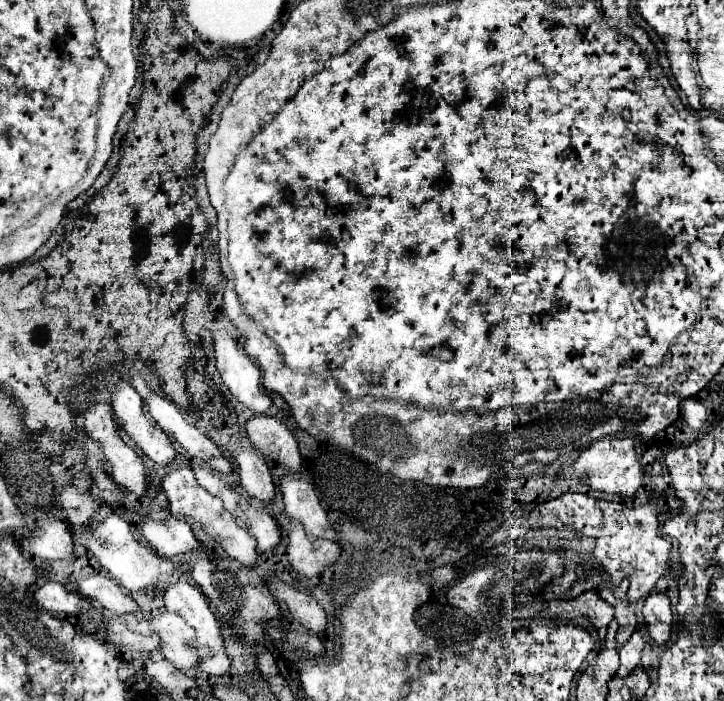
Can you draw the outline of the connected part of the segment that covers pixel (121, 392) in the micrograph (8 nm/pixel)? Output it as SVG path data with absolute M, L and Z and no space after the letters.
M124 382L116 384L112 390L112 410L126 430L126 434L142 448L142 452L160 466L174 460L176 452L164 430L160 430L144 412L144 404L136 390Z

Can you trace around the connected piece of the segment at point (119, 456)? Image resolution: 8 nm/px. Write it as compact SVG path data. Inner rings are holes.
M96 402L96 404L92 404L92 406L84 412L84 426L86 426L88 436L94 438L94 440L100 444L100 448L104 450L104 456L106 456L106 460L110 462L110 470L108 470L110 478L112 478L116 484L124 486L126 490L130 490L130 492L134 492L134 494L144 494L144 492L146 492L146 466L144 466L144 462L142 462L142 458L140 458L132 448L128 448L128 446L124 444L124 440L118 436L118 426L116 426L116 422L114 422L114 418L112 418L110 404L108 404L108 402Z

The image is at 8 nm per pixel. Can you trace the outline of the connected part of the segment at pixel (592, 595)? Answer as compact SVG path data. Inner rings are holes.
M586 590L578 598L566 600L566 604L568 604L568 610L590 618L598 630L606 630L608 622L614 618L612 606L608 602L600 600L596 590Z

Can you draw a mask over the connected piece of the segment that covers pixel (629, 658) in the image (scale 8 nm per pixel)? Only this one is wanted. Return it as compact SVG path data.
M636 628L632 632L632 636L624 642L624 646L620 648L620 668L618 668L618 676L628 676L632 668L636 668L640 664L640 652L644 648L644 638L642 638L642 630Z

